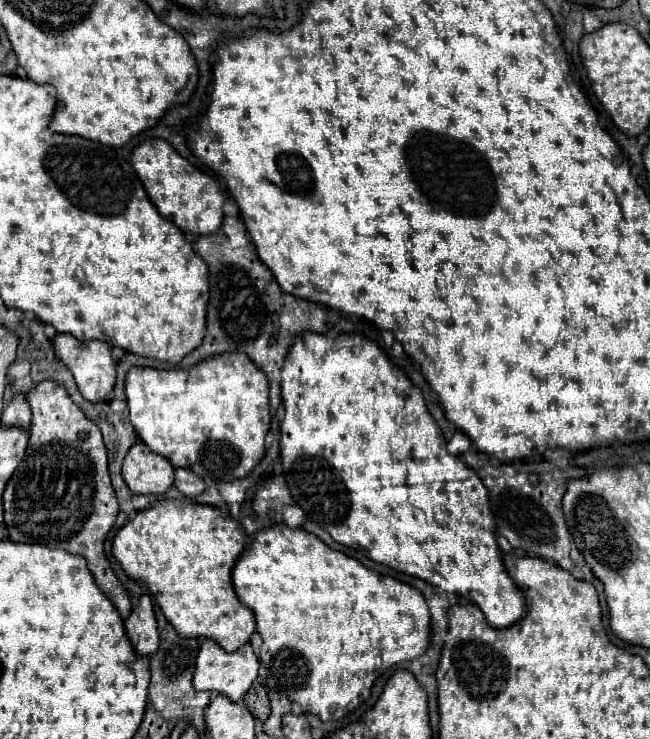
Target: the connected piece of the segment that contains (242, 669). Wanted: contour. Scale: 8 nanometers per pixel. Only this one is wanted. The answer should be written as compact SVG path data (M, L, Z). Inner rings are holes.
M204 640L198 658L196 658L196 670L194 670L194 688L196 690L214 690L232 702L238 702L254 684L258 676L258 656L252 650L250 644L240 646L236 652L224 652L214 640Z

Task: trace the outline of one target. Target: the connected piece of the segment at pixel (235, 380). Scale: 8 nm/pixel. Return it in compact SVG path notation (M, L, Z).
M224 352L224 354L216 354L212 358L206 358L202 362L198 362L196 366L188 368L188 370L154 370L154 368L140 368L140 366L132 366L130 372L126 374L126 382L124 382L124 392L126 392L126 402L128 402L128 410L130 410L130 422L138 434L138 438L156 454L164 456L166 460L172 462L174 468L186 468L190 472L194 472L196 476L204 478L204 480L214 480L214 482L228 482L228 480L236 480L242 478L246 474L250 474L250 470L260 462L260 458L264 456L264 436L270 428L270 410L268 410L268 380L264 378L264 372L260 368L256 368L254 362L248 360L246 354L240 352Z

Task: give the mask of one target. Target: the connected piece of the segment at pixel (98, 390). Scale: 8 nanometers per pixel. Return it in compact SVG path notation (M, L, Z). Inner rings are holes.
M56 334L52 344L54 344L56 356L72 372L82 396L90 402L108 400L108 396L112 392L112 386L114 386L114 380L116 380L116 362L112 360L112 352L110 352L108 342L100 342L100 340L80 342L80 340L72 338L70 334Z

